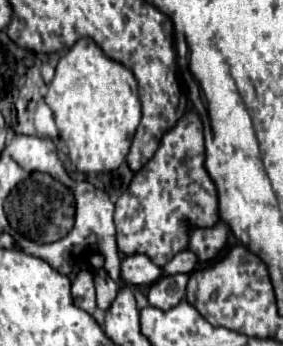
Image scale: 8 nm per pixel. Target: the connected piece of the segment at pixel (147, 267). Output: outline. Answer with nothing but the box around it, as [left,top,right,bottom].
[121,254,163,286]

